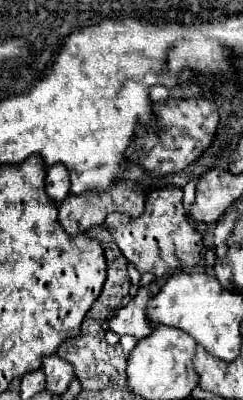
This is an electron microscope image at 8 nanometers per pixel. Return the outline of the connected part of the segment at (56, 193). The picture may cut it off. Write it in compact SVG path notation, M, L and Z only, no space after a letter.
M63 165L49 167L47 179L45 179L45 189L47 189L47 195L55 203L61 203L69 195L69 173Z

